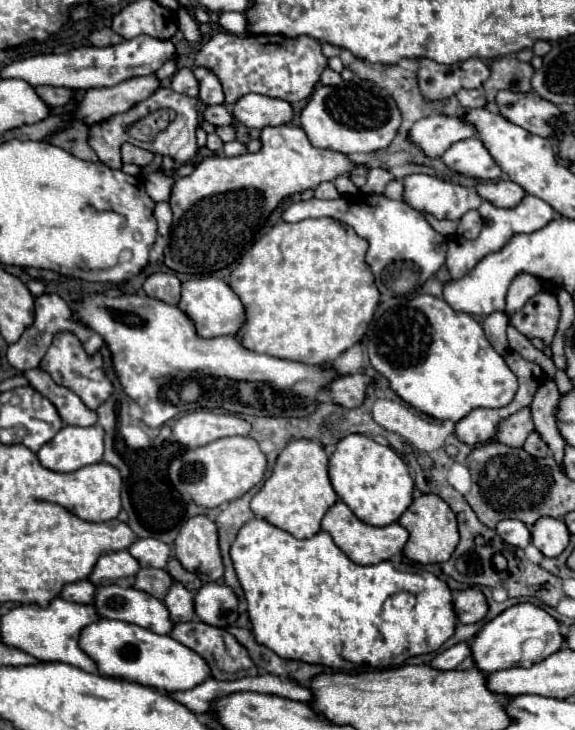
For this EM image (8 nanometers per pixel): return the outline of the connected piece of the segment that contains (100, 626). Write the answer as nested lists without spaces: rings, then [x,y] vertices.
[[[98,620],[86,626],[80,634],[80,648],[96,660],[98,672],[102,676],[124,678],[130,682],[138,682],[144,686],[152,686],[160,692],[174,690],[190,690],[194,684],[202,684],[210,676],[210,668],[206,668],[206,660],[196,652],[190,652],[184,644],[170,640],[170,636],[154,634],[136,624],[120,622],[120,620]]]

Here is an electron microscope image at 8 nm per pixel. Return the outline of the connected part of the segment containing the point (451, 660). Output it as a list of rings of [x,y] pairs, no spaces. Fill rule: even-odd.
[[[460,642],[448,650],[444,650],[442,654],[438,654],[430,666],[438,668],[438,670],[468,670],[474,668],[474,656],[470,652],[470,642]]]

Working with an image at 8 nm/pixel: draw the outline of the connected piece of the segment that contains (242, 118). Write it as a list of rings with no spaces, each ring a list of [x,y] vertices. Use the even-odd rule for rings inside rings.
[[[246,94],[230,110],[240,124],[258,130],[266,126],[290,124],[294,118],[294,110],[286,100],[278,100],[262,94]]]

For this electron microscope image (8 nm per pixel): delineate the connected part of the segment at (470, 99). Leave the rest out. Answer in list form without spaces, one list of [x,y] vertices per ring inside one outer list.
[[[476,88],[476,90],[460,90],[456,94],[458,102],[462,108],[484,108],[486,106],[486,96],[484,96],[484,90],[482,88]]]

